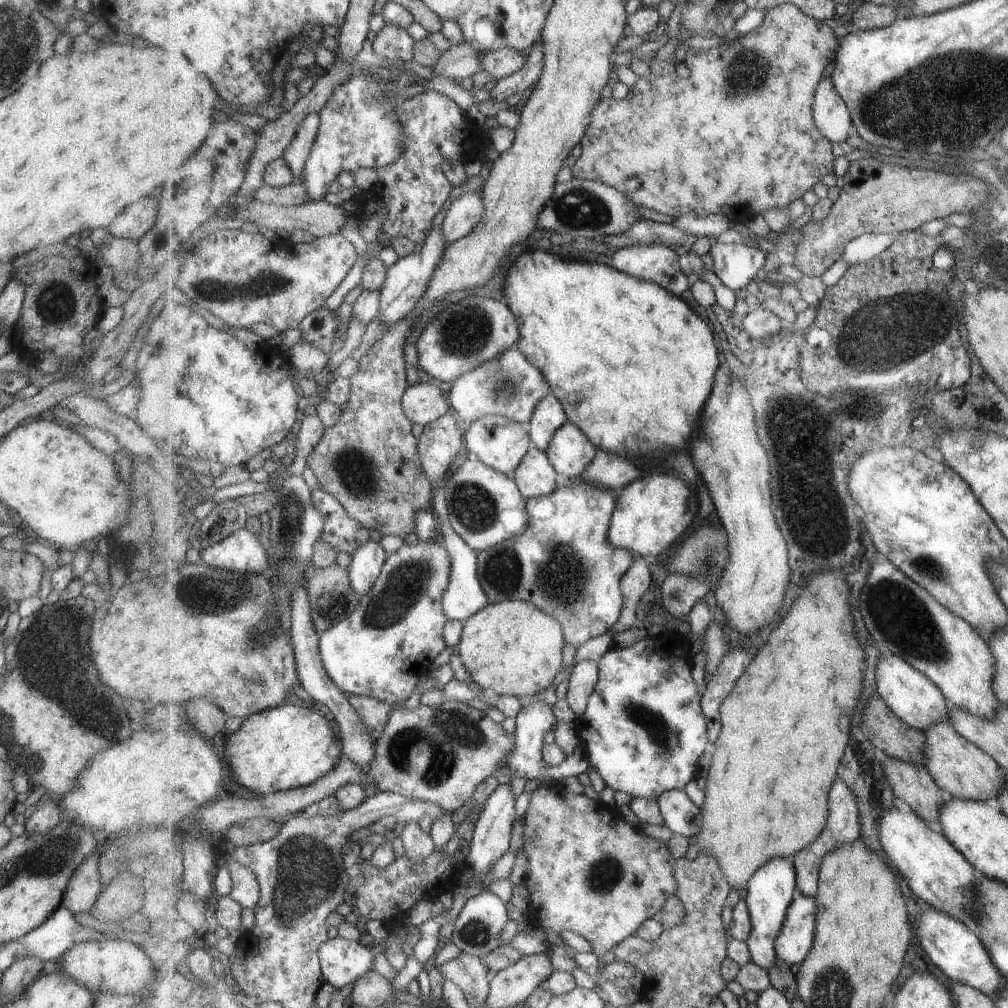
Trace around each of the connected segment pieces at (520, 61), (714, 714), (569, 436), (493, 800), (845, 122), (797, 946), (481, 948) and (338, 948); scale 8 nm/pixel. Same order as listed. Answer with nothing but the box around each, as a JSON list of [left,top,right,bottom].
[[482,47,528,82],[702,650,750,738],[546,421,598,479],[466,783,516,874],[814,76,854,143],[775,893,817,965],[451,890,509,958],[320,936,375,989]]

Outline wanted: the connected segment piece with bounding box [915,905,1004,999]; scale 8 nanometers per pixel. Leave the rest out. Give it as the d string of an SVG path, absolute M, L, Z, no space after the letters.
M922 906L923 913L915 919L918 927L915 940L927 952L931 961L951 980L969 985L988 997L995 998L1003 986L1003 975L989 958L988 951L970 926L933 907Z

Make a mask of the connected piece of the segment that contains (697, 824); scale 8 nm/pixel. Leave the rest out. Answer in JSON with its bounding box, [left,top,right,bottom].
[658,789,703,839]

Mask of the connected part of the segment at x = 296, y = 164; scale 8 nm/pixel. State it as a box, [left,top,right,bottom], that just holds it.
[284,114,320,182]

